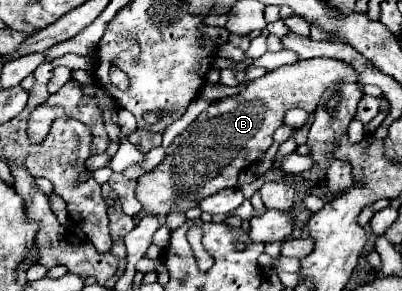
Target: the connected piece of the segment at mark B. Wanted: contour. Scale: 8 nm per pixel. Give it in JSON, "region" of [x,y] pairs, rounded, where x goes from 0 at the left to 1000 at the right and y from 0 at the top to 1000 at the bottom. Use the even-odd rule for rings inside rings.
{"region":[[[774,199],[674,241],[619,282],[609,316],[535,351],[525,371],[530,392],[540,392],[545,357],[545,399],[495,392],[415,509],[410,550],[346,612],[341,687],[351,694],[356,729],[415,742],[430,729],[430,708],[440,708],[440,729],[460,729],[490,708],[500,680],[590,639],[595,591],[629,570],[629,557],[674,502],[679,454],[704,426],[709,378],[759,371],[764,385],[784,385],[808,302],[838,282],[888,282],[888,247],[848,206]]]}

